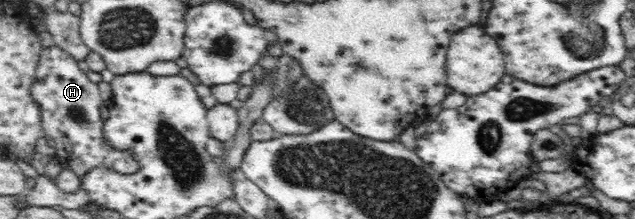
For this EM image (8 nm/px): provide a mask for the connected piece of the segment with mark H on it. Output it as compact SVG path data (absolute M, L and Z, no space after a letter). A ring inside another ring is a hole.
M56 44L42 49L42 69L38 69L38 85L34 85L34 98L41 106L41 126L46 137L52 141L57 152L57 158L68 164L70 170L76 172L80 181L90 173L92 169L109 169L119 175L134 175L140 168L140 164L134 155L126 150L118 150L116 146L110 146L106 140L104 127L106 124L100 118L100 106L105 103L101 96L97 83L92 82L85 71L78 67L76 61L68 52L64 51Z

